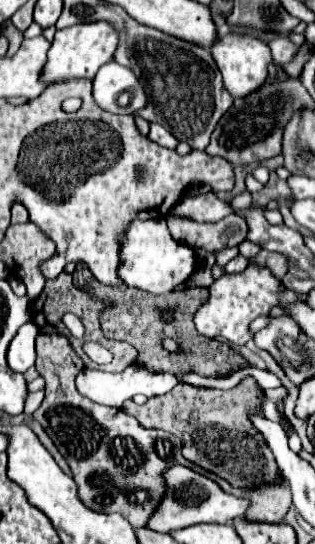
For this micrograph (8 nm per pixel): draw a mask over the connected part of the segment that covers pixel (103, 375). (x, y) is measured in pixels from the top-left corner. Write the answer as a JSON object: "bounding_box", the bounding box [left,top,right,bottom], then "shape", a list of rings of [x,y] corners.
{"bounding_box":[77,366,177,408],"shape":[[[129,366],[125,372],[119,372],[119,374],[111,374],[111,372],[101,372],[101,370],[89,370],[89,368],[83,368],[77,376],[77,390],[81,396],[97,402],[97,404],[103,404],[103,406],[115,406],[115,408],[121,408],[125,400],[129,400],[131,396],[135,394],[143,394],[147,398],[151,396],[161,396],[161,394],[167,394],[173,386],[177,384],[177,378],[173,374],[167,374],[167,372],[153,372],[145,366]]]}

